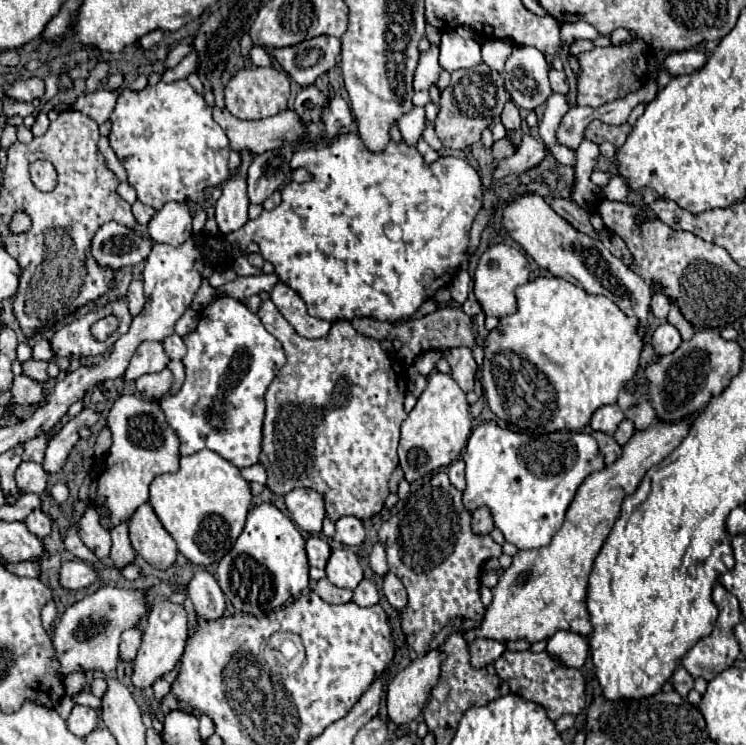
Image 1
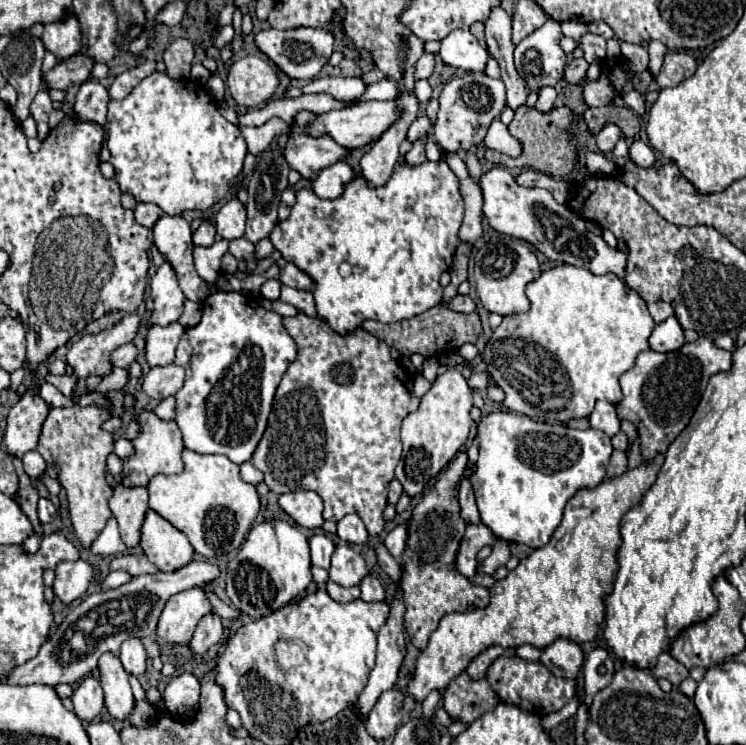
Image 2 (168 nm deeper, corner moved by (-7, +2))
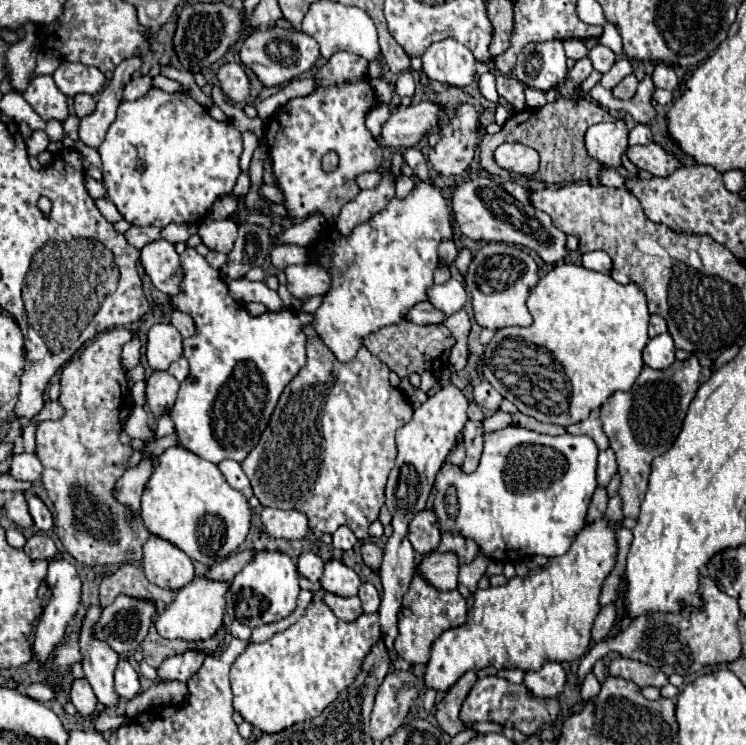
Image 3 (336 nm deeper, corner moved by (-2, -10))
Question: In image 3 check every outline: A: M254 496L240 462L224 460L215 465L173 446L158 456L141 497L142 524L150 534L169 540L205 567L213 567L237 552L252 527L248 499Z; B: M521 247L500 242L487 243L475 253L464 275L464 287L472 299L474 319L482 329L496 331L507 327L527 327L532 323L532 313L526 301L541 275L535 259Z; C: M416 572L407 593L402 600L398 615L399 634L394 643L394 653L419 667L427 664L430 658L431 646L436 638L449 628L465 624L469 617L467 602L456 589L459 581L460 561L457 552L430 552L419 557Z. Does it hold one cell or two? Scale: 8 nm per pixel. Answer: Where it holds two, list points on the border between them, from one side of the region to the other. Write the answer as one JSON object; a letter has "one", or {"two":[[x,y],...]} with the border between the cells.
{"A":{"two":[[218,465],[217,467],[224,479],[247,499]]},"B":"one","C":{"two":[[417,570],[438,589],[456,589]]}}

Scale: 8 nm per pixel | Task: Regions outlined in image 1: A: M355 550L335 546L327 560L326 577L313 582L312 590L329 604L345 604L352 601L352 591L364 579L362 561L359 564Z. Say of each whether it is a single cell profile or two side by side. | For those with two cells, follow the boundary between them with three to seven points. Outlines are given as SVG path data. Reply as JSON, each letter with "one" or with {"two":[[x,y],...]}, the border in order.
{"A":{"two":[[325,577],[334,585],[348,588],[351,591]]}}

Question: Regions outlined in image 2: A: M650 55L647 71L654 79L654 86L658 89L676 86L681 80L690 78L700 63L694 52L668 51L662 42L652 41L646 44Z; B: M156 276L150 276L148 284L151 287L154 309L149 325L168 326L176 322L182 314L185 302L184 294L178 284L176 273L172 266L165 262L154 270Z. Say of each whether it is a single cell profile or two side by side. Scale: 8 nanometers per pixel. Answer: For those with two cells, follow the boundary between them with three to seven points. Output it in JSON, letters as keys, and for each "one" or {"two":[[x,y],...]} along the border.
{"A":{"two":[[668,51],[663,57],[658,75],[654,80]]},"B":"one"}

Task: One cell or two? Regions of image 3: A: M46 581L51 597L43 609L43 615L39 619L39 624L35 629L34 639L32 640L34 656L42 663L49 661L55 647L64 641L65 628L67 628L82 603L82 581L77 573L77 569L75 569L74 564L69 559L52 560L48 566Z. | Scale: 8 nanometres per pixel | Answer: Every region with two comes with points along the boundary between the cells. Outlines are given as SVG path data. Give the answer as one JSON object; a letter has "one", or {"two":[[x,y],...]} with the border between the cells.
{"A":"one"}

